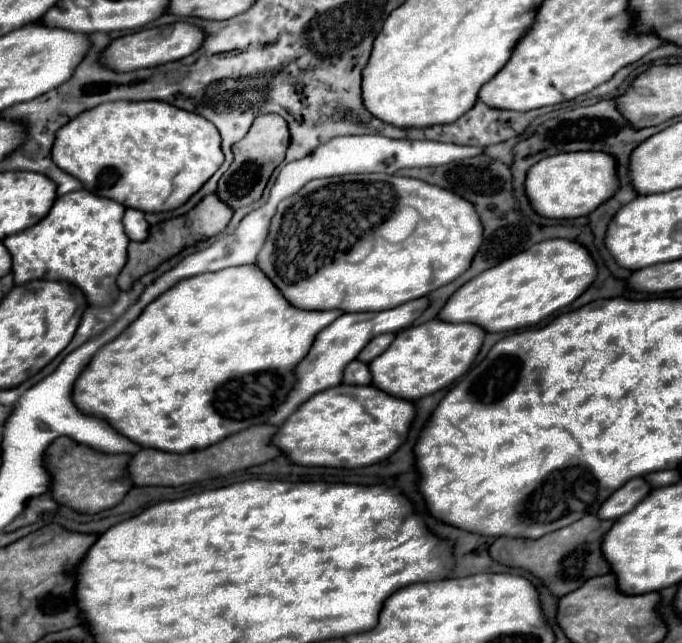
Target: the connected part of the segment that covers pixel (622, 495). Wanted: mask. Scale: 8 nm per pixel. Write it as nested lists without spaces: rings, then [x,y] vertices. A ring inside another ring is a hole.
[[[636,477],[634,481],[628,481],[602,503],[602,509],[598,509],[598,519],[618,519],[620,515],[632,511],[648,493],[650,485],[644,479]]]

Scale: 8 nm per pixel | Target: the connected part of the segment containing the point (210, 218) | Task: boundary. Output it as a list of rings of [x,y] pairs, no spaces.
[[[210,193],[194,209],[190,209],[186,215],[174,217],[174,219],[168,219],[168,221],[162,221],[162,223],[154,225],[150,229],[150,235],[148,235],[146,241],[142,241],[142,243],[132,241],[128,245],[128,261],[126,261],[124,269],[118,275],[118,287],[122,291],[126,291],[134,283],[134,279],[142,277],[146,271],[152,271],[156,265],[160,265],[162,261],[176,255],[182,247],[218,235],[228,225],[228,221],[232,219],[232,213],[234,211],[228,209],[228,205],[224,205],[224,201],[220,201],[216,193]]]

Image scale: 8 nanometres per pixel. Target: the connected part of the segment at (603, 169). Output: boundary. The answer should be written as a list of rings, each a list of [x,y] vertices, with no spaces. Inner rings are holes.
[[[580,151],[580,153],[558,153],[544,157],[538,165],[530,167],[526,177],[526,197],[530,207],[546,219],[576,219],[586,217],[606,199],[616,193],[616,163],[608,153]]]

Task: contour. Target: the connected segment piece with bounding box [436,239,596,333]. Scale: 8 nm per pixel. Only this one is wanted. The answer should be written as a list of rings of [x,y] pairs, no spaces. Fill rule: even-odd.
[[[548,239],[506,261],[482,271],[456,289],[436,319],[448,323],[474,323],[486,333],[514,331],[536,325],[554,311],[570,305],[596,279],[596,265],[590,253],[576,241]]]

